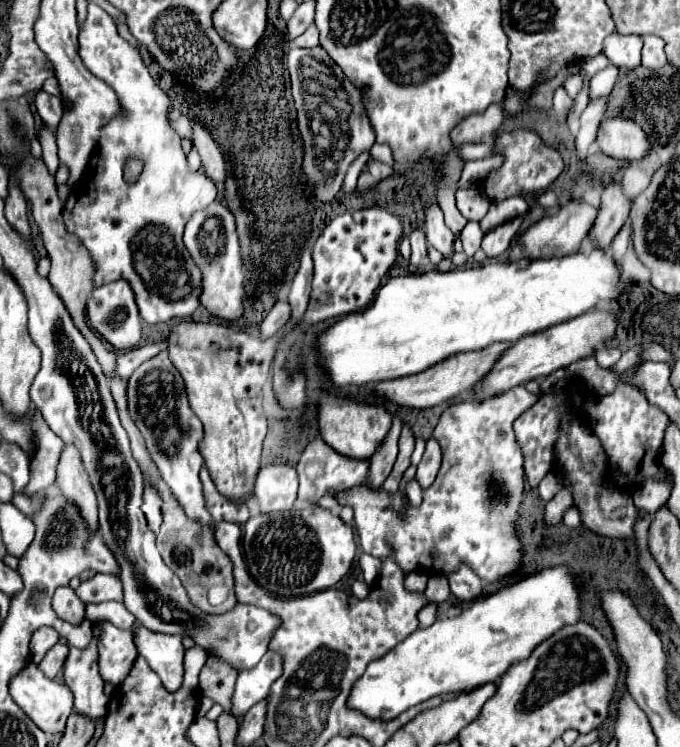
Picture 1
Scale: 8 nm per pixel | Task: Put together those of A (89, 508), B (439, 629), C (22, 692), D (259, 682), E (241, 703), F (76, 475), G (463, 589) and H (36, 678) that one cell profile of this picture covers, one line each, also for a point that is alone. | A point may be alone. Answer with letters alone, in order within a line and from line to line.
A F
B
C H
D E
G

